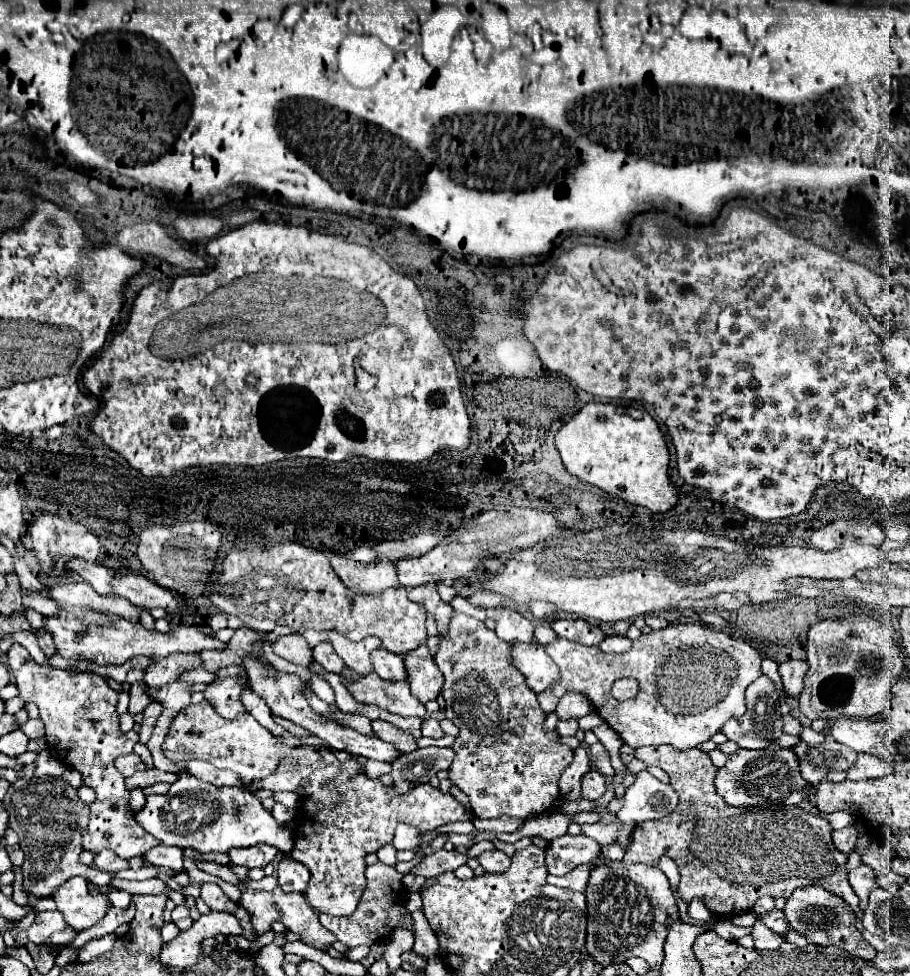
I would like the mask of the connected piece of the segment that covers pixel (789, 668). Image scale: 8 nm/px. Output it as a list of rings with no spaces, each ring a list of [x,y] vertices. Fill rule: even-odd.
[[[790,659],[780,663],[780,677],[788,695],[798,697],[802,693],[802,679],[806,671],[808,671],[808,663],[802,659]]]

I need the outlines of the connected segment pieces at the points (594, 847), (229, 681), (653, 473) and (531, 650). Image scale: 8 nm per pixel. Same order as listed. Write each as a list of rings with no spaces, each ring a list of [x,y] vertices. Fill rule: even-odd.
[[[562,835],[550,841],[546,849],[546,867],[552,875],[566,875],[582,863],[592,863],[600,851],[600,845],[584,835]]]
[[[230,665],[218,671],[218,679],[212,685],[208,685],[204,697],[224,719],[234,719],[240,713],[246,713],[246,707],[240,701],[240,695],[246,689],[250,689],[246,669],[242,665]]]
[[[588,403],[584,405],[568,423],[564,423],[558,433],[556,433],[556,449],[560,451],[560,457],[564,461],[564,467],[570,475],[600,487],[602,491],[610,495],[618,495],[620,499],[648,507],[654,513],[664,513],[670,507],[676,505],[676,495],[678,491],[670,485],[668,477],[668,449],[664,435],[658,427],[658,423],[644,413],[642,419],[634,419],[628,415],[622,407],[614,403]]]
[[[514,643],[512,661],[524,673],[528,687],[534,693],[546,691],[552,683],[556,683],[556,677],[560,677],[556,663],[552,663],[550,655],[538,643],[532,643],[532,645]]]

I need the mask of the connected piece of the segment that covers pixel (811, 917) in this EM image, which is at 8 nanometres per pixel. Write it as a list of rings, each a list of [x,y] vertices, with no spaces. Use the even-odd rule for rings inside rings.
[[[810,885],[810,887],[802,887],[796,889],[784,907],[786,919],[790,929],[800,931],[802,935],[806,935],[806,939],[810,943],[820,943],[820,945],[836,945],[846,949],[848,953],[862,957],[862,959],[874,959],[876,957],[876,949],[864,941],[862,933],[856,929],[856,913],[848,907],[848,903],[844,903],[844,899],[832,895],[830,891],[826,891],[820,885]]]

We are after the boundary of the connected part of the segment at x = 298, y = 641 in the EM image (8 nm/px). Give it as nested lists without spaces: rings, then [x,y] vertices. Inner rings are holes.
[[[290,633],[290,635],[280,635],[276,641],[272,641],[272,651],[296,665],[310,665],[312,663],[312,647],[304,641],[300,633]]]

